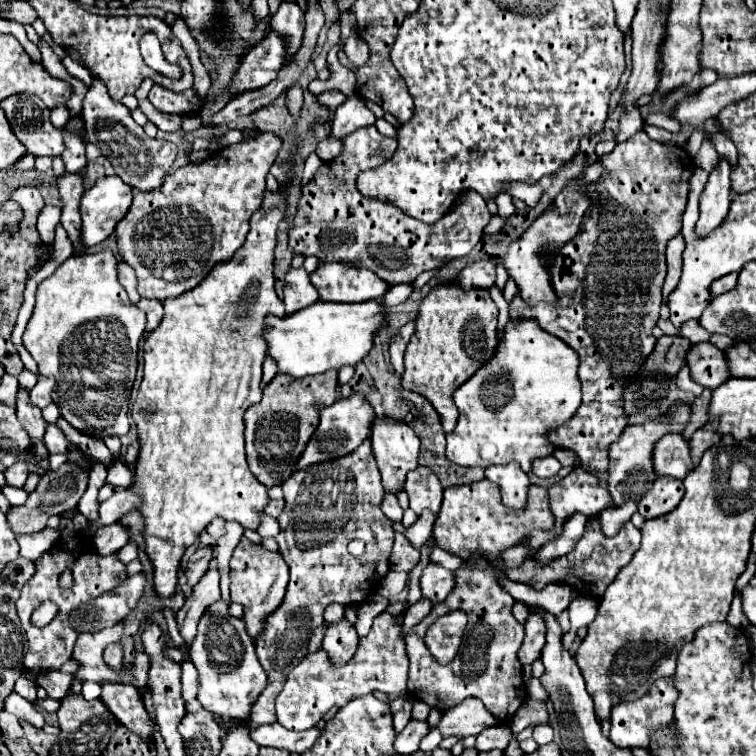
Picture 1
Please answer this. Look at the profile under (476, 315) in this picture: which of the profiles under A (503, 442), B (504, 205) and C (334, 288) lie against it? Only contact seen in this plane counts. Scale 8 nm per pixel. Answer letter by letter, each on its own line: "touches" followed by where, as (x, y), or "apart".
A: touches (479, 366)
B: apart
C: apart

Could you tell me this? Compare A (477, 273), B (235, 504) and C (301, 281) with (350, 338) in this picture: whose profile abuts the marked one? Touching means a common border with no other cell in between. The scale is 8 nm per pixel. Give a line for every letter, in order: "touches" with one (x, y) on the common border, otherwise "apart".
A: apart
B: touches (262, 329)
C: touches (302, 307)

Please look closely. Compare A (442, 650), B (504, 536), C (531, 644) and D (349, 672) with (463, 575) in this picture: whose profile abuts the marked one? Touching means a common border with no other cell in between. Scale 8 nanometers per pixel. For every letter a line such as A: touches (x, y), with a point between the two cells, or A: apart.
A: touches (461, 640)
B: touches (484, 556)
C: touches (520, 645)
D: touches (408, 663)

